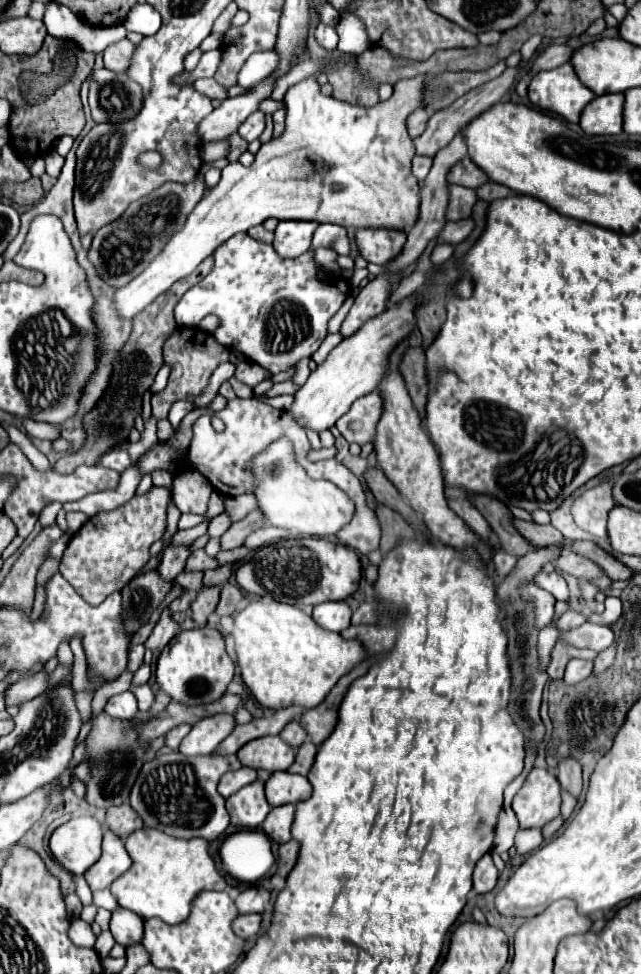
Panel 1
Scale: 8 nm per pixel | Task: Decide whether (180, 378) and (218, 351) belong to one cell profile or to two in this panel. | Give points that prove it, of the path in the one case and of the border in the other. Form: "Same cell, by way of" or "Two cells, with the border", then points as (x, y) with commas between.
Same cell, by way of (181, 379)

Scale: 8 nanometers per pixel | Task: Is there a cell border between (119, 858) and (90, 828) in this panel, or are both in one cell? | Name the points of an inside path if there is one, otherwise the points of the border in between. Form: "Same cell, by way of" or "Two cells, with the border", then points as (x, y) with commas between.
Two cells, with the border (84, 876), (84, 874), (89, 870), (89, 867), (92, 867), (99, 860), (99, 857), (101, 857), (102, 855), (102, 840), (105, 828)

